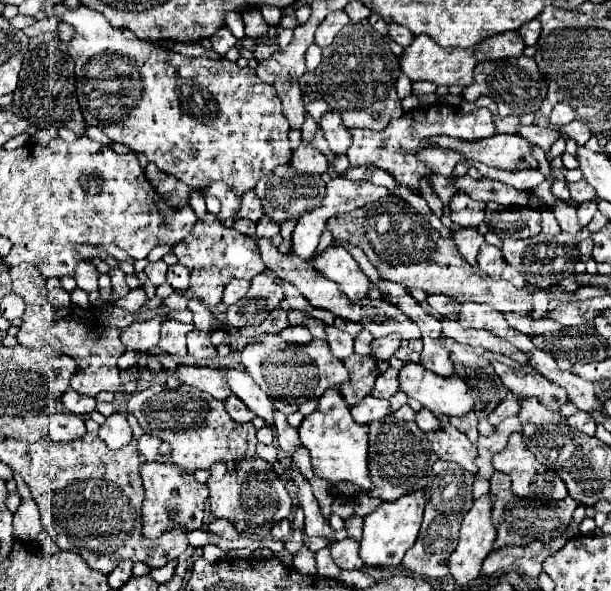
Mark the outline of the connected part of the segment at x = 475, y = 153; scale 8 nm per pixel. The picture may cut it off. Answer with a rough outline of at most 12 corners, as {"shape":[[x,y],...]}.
{"shape":[[447,135],[429,139],[431,147],[459,151],[469,161],[513,171],[537,167],[531,143],[519,135],[493,135],[463,143]]}

